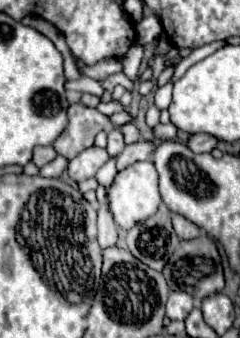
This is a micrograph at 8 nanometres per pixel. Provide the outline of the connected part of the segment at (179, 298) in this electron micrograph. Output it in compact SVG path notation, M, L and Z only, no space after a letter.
M172 291L166 303L166 317L168 319L186 319L188 313L194 309L194 299L184 291Z

